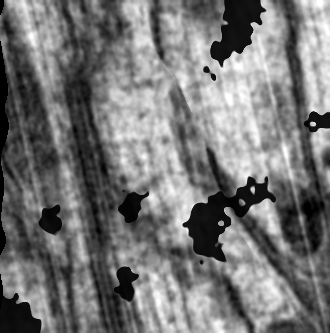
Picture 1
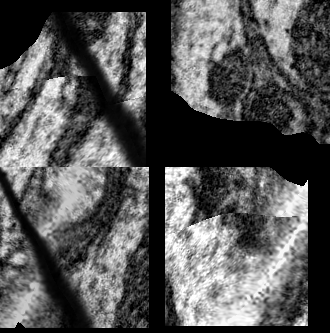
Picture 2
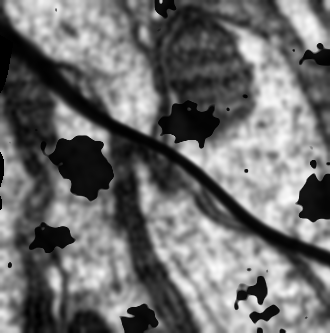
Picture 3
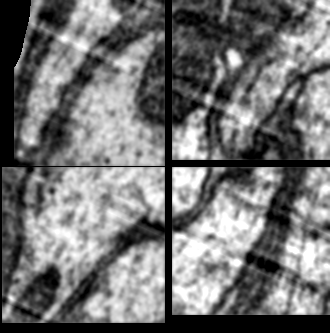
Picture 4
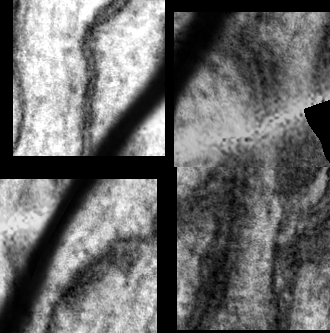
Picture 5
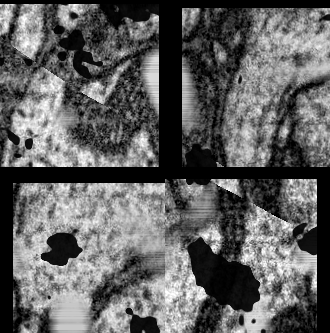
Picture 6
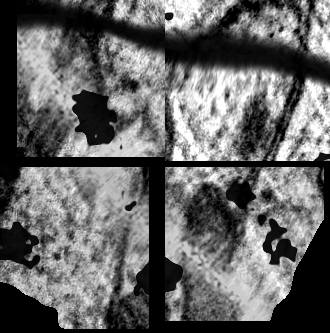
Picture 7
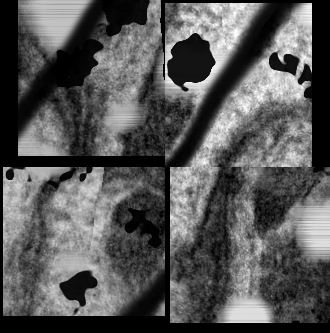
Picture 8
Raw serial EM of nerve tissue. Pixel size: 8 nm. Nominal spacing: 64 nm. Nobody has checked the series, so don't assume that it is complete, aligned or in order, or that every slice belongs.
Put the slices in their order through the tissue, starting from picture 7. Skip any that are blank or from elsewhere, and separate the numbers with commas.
7, 1, 5, 8, 2, 4, 3, 6

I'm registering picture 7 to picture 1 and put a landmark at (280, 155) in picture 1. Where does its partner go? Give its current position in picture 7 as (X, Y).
(224, 173)

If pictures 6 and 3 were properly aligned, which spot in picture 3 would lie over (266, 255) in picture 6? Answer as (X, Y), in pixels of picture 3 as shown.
(104, 247)

